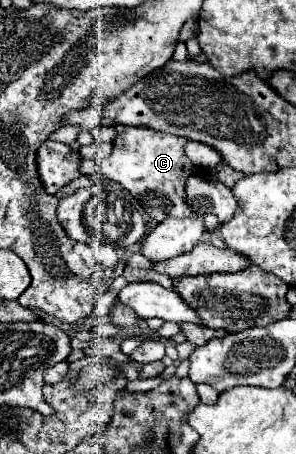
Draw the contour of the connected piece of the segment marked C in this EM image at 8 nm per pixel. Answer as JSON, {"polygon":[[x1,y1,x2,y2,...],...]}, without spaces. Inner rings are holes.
{"polygon":[[118,124,115,128,118,135,114,141,112,154,100,164,102,174,108,180,122,184,134,198,138,198,146,214,156,222,162,222,166,218,198,216,186,204,184,184,188,176,202,174,202,170,200,168,194,170,194,164,188,158,184,158,186,138,156,132,152,128,140,128,140,126],[130,148,138,148,138,154,136,150,130,150]]}

